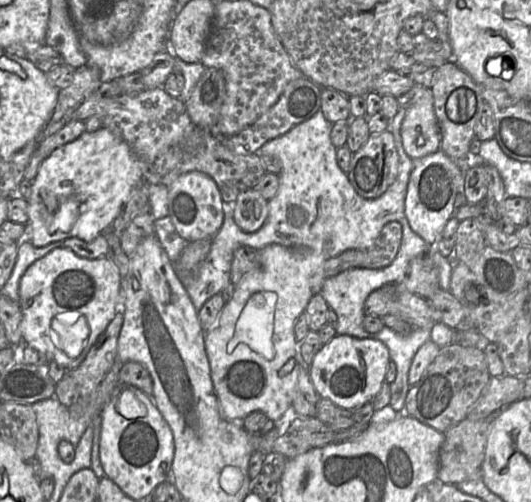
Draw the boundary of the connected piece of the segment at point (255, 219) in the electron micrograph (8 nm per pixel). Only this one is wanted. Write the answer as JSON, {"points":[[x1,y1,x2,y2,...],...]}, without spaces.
{"points":[[255,188,241,193,236,203,230,203,230,208,237,226,249,234,257,232,269,214,268,200]]}

